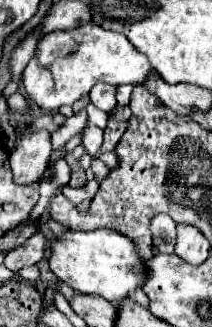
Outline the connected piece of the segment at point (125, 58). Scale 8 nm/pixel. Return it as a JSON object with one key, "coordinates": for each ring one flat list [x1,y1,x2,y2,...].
{"coordinates":[[86,23,74,31,54,31,44,35,22,73,22,85,38,107,58,111,62,105,72,105,82,95,88,95,98,81,110,85,138,85,150,71,148,57,136,51,122,33,108,33,106,29,100,29,100,25]]}

